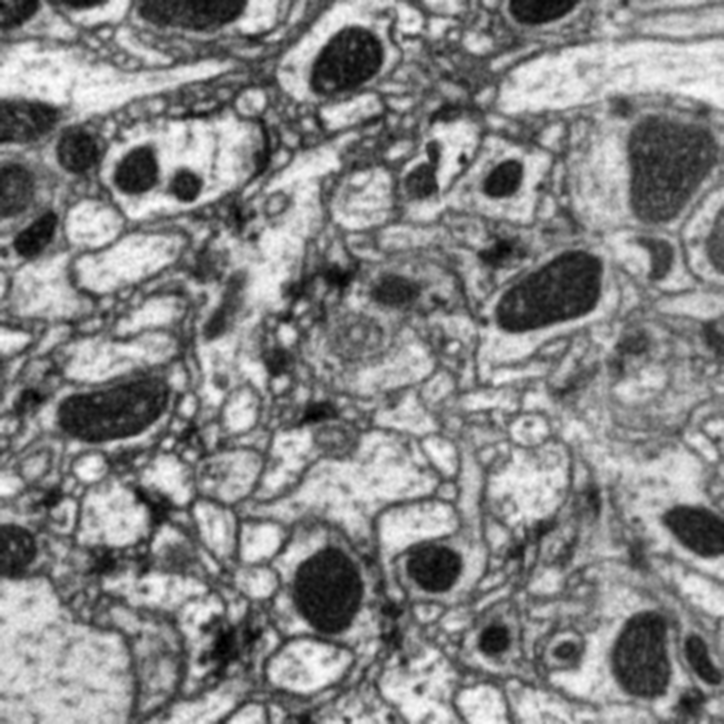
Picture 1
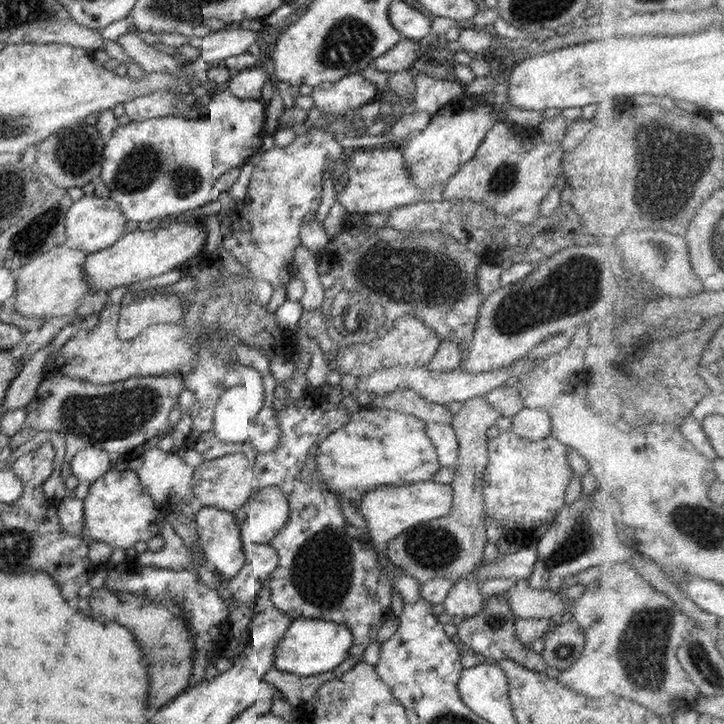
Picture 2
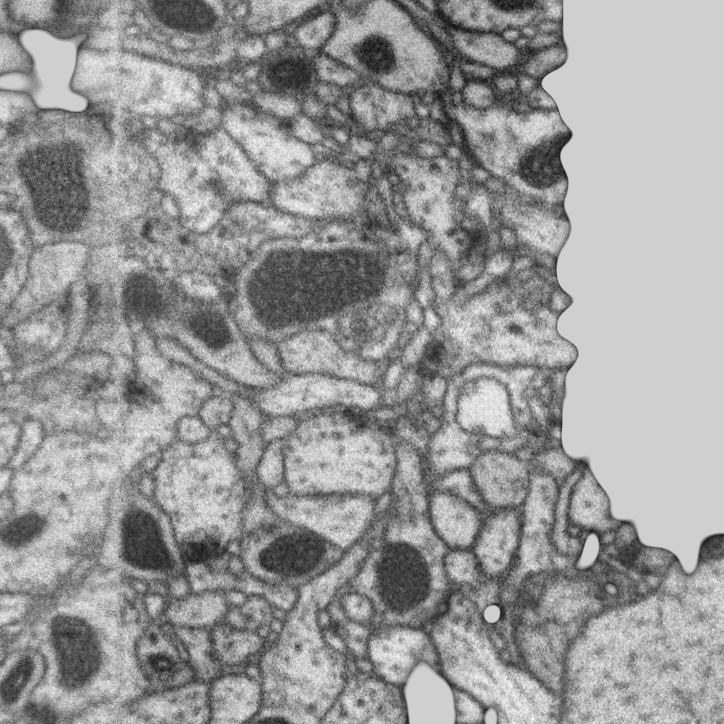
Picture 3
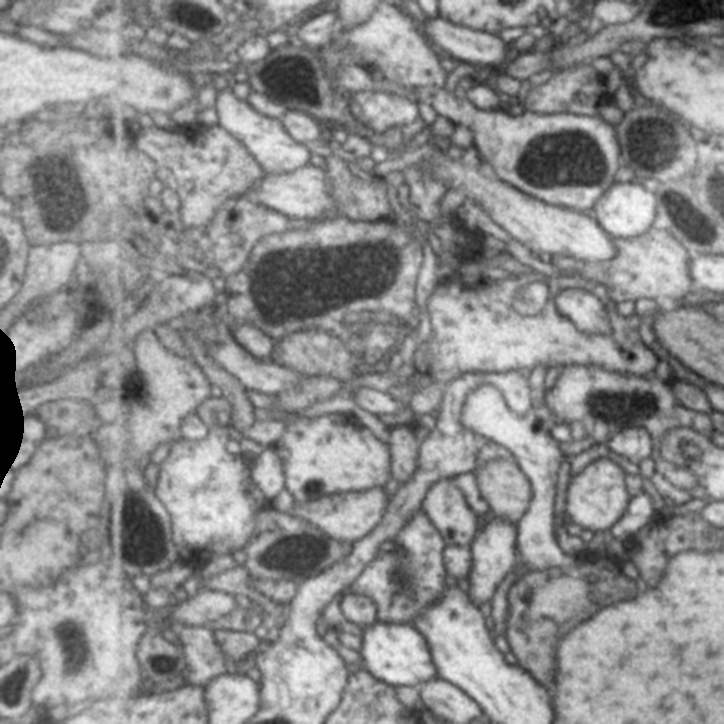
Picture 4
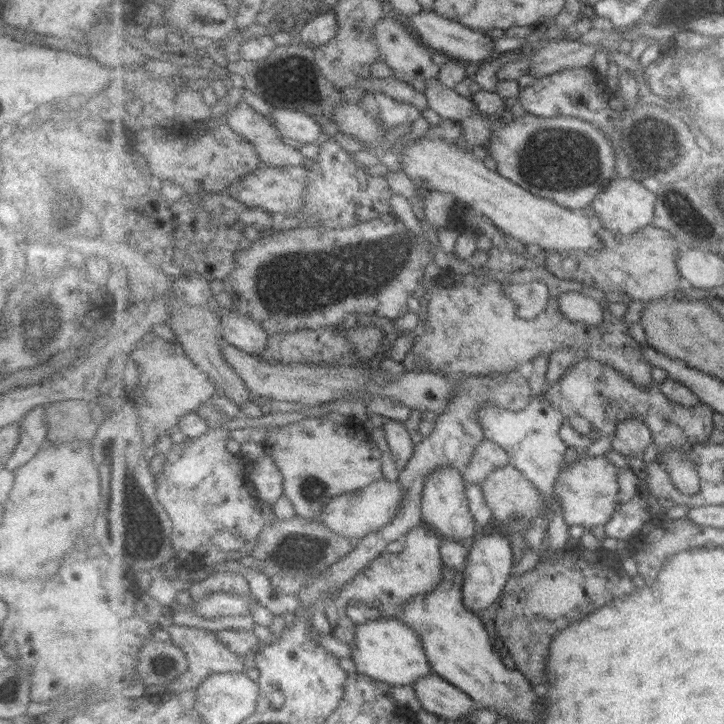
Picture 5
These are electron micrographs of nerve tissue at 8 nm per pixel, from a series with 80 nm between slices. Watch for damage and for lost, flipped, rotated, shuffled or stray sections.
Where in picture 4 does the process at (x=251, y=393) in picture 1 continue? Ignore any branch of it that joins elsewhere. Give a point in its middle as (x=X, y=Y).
(x=528, y=438)

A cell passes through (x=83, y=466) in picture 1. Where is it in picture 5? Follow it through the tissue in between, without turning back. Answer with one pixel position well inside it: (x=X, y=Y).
(x=631, y=437)

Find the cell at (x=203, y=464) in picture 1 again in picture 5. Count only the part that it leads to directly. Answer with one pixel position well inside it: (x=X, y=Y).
(x=513, y=502)

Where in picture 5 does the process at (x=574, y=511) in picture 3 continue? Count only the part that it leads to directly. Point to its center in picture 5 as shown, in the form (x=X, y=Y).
(x=588, y=489)

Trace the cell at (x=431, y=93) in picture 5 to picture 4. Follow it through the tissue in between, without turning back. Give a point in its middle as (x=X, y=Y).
(x=564, y=160)

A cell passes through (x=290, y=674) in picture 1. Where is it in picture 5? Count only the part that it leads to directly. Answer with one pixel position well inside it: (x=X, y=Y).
(x=385, y=649)

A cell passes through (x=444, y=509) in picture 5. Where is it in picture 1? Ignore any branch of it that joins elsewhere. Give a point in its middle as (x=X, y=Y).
(x=259, y=543)

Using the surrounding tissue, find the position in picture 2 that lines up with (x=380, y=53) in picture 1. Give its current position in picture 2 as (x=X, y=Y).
(x=377, y=34)

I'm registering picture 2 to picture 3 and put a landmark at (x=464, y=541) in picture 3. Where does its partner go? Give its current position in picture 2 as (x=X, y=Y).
(x=258, y=531)

